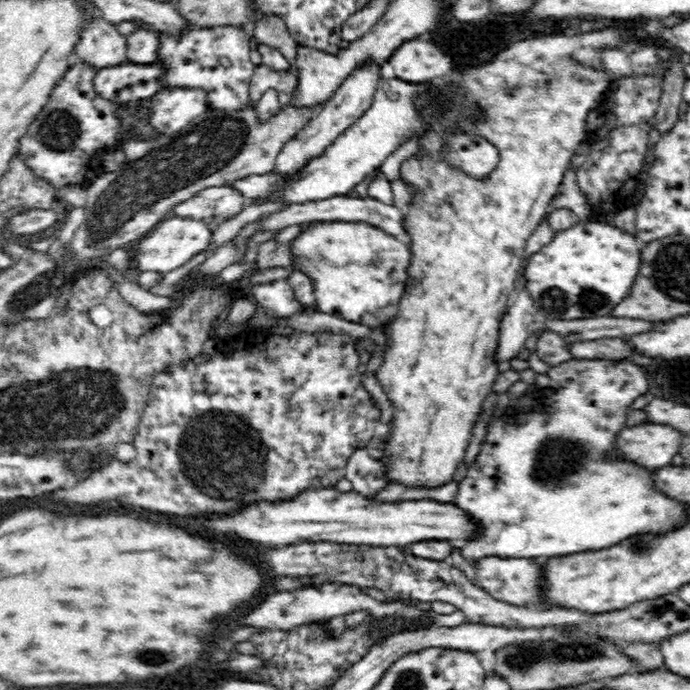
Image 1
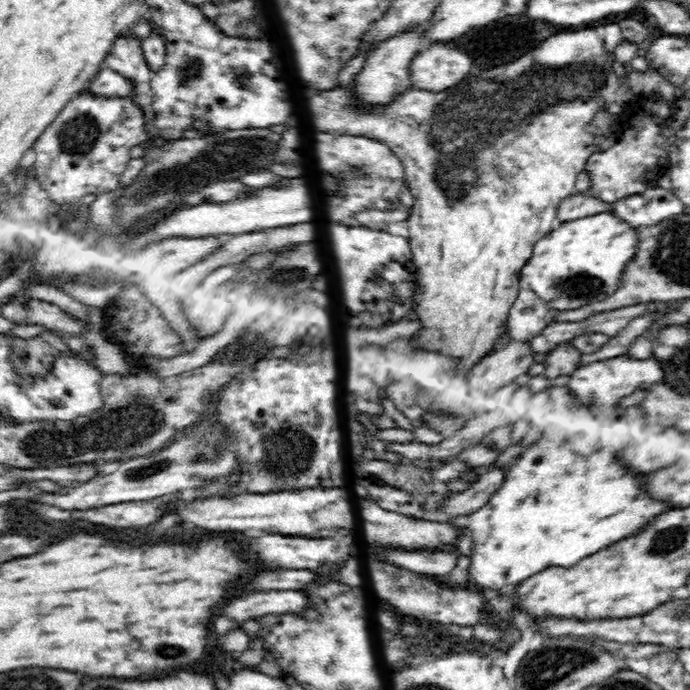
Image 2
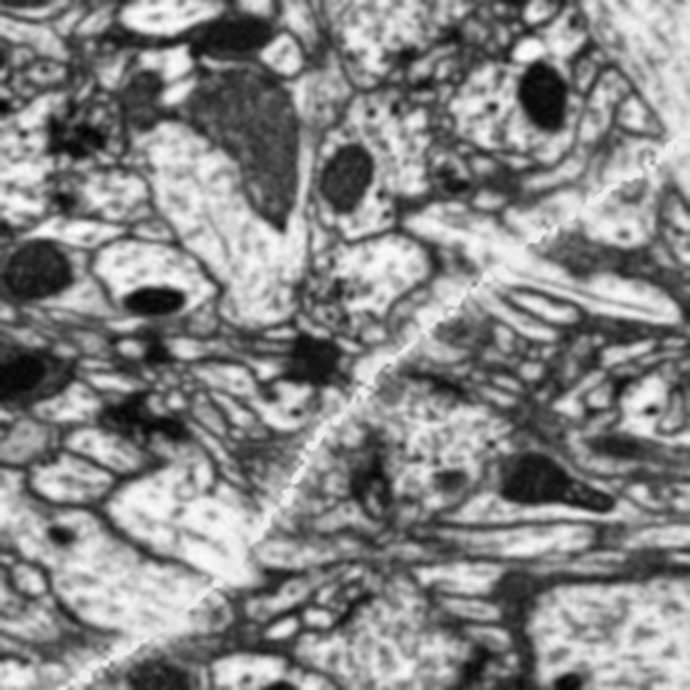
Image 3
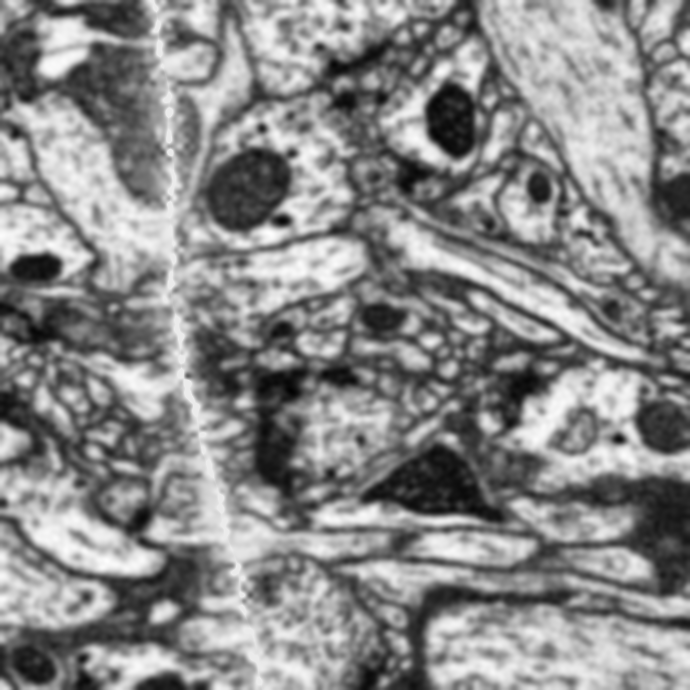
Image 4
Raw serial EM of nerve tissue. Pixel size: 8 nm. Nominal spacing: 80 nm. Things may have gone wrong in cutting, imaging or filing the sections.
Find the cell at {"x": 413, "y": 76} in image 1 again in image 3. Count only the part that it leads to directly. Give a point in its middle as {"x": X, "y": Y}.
{"x": 284, "y": 54}

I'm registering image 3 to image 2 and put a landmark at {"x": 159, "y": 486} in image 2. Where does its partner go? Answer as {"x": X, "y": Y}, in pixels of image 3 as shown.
{"x": 579, "y": 513}

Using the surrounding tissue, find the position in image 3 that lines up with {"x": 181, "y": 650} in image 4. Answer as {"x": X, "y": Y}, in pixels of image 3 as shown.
{"x": 294, "y": 662}

